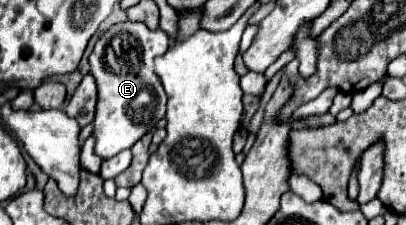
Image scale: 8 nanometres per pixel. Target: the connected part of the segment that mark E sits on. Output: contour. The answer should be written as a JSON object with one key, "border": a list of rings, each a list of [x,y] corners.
{"border":[[[121,22],[111,26],[95,44],[93,54],[89,56],[89,64],[91,64],[91,74],[97,80],[97,90],[99,90],[99,100],[97,100],[97,112],[95,112],[95,120],[93,120],[93,134],[95,134],[95,152],[101,158],[111,158],[115,154],[119,154],[125,148],[131,148],[143,134],[147,134],[149,130],[155,128],[157,120],[161,120],[165,116],[165,90],[159,82],[159,76],[155,74],[155,58],[165,54],[169,48],[169,36],[157,28],[157,30],[149,30],[145,24],[141,22]]]}

